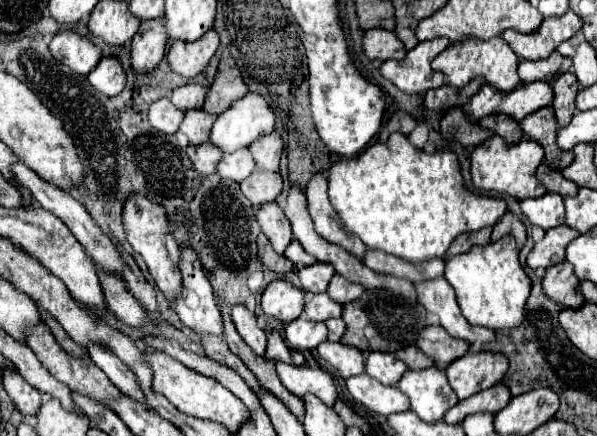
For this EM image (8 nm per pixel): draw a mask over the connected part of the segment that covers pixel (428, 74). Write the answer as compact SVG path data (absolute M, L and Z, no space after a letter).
M434 38L430 42L418 42L402 60L386 60L380 66L380 74L406 94L424 94L426 90L440 88L444 74L434 72L430 62L448 46L446 38Z

